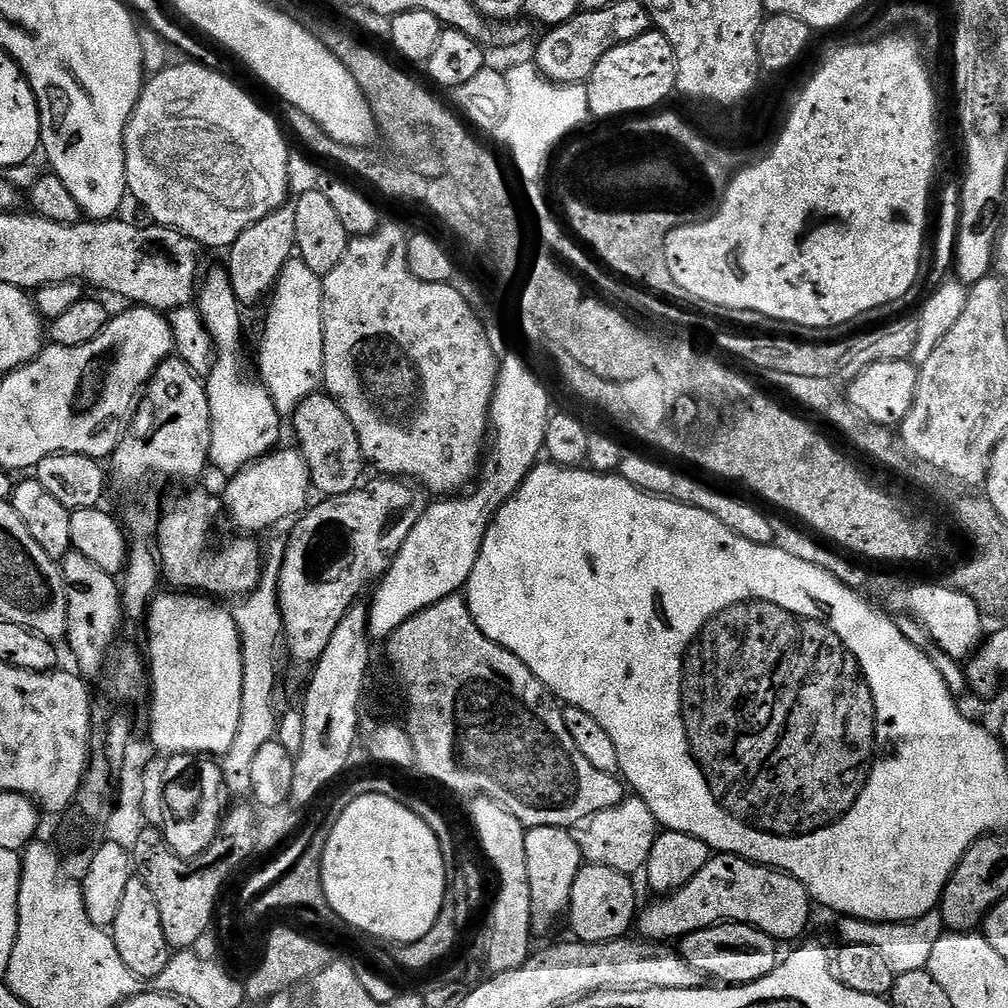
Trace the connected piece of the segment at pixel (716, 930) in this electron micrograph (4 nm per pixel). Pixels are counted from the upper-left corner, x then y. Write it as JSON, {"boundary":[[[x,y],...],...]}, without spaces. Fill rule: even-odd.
{"boundary":[[[716,924],[712,928],[703,928],[697,932],[691,932],[689,936],[683,937],[679,941],[678,951],[684,960],[690,964],[694,970],[698,970],[706,978],[714,979],[724,986],[743,986],[752,984],[755,980],[760,980],[766,974],[770,974],[776,969],[778,955],[776,956],[777,941],[766,935],[762,930],[751,928],[748,924]]]}

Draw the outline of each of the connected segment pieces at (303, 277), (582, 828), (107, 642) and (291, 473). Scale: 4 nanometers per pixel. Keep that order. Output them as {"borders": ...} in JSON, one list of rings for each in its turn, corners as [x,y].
{"borders":[[[[298,258],[286,262],[272,289],[270,303],[267,305],[268,317],[264,320],[264,333],[260,336],[258,374],[274,406],[284,418],[291,417],[307,396],[321,391],[324,382],[324,355],[319,339],[320,298],[323,294],[323,279]]],[[[625,798],[610,810],[602,810],[598,814],[590,814],[590,818],[582,818],[572,825],[570,831],[587,863],[636,874],[639,868],[641,871],[647,865],[650,850],[658,835],[658,825],[655,814],[649,810],[644,800]]],[[[75,550],[64,557],[62,571],[68,607],[66,645],[68,644],[73,658],[76,659],[75,667],[81,677],[100,676],[104,672],[104,655],[111,650],[112,643],[120,632],[120,623],[125,623],[126,620],[121,585],[113,573],[98,570],[98,566],[90,562],[90,558]]],[[[295,447],[283,448],[273,450],[260,460],[254,461],[253,464],[241,468],[239,472],[229,479],[231,481],[225,486],[223,494],[220,494],[220,504],[223,511],[225,508],[229,520],[238,529],[244,531],[241,533],[256,534],[252,532],[260,532],[270,528],[292,515],[292,517],[295,517],[303,513],[309,505],[308,496],[312,494],[310,466],[306,466],[304,455]]]]}

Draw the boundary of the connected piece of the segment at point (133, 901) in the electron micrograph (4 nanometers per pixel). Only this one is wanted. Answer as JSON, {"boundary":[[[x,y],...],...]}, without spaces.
{"boundary":[[[138,878],[126,882],[126,895],[122,898],[122,907],[118,909],[118,918],[114,918],[110,935],[119,957],[139,980],[154,982],[162,974],[162,970],[166,970],[170,949],[166,942],[166,933],[162,931],[162,918],[158,914],[158,906],[154,903],[146,882]]]}

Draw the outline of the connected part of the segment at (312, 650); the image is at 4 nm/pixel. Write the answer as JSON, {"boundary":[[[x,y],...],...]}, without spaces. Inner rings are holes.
{"boundary":[[[376,478],[380,480],[372,481],[368,486],[356,489],[353,492],[347,492],[346,495],[325,497],[321,499],[316,506],[311,505],[294,523],[295,526],[290,532],[284,556],[281,555],[280,574],[277,580],[277,596],[280,602],[280,613],[284,616],[284,632],[285,647],[290,650],[291,656],[300,664],[313,665],[320,660],[322,653],[326,650],[327,643],[330,642],[331,635],[338,628],[338,624],[342,622],[342,618],[346,616],[346,612],[350,606],[357,603],[359,596],[368,586],[377,581],[381,576],[388,572],[388,568],[392,565],[393,558],[397,556],[398,550],[401,549],[403,542],[406,540],[410,531],[417,525],[418,518],[422,516],[428,505],[427,493],[413,483],[404,481],[400,478]]]}

